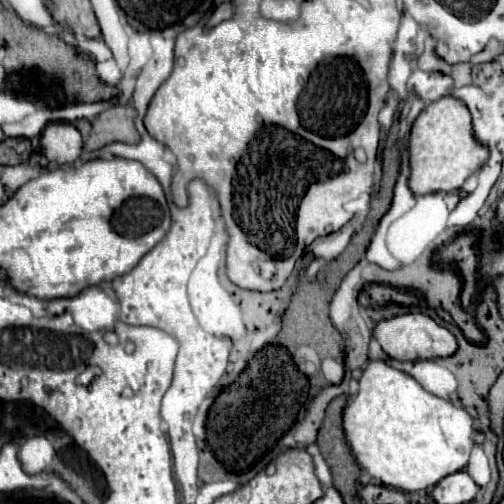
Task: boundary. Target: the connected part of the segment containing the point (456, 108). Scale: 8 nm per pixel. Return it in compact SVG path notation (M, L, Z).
M444 96L436 102L430 102L420 116L416 118L410 134L410 190L414 194L428 194L428 192L449 192L445 196L445 203L452 211L458 202L466 196L465 192L456 194L462 188L464 180L478 170L488 160L488 146L478 142L472 130L472 116L468 106L454 98Z

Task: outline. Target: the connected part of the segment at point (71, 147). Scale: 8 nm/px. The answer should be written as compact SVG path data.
M52 122L42 132L42 154L54 164L72 164L82 154L82 136L68 122Z

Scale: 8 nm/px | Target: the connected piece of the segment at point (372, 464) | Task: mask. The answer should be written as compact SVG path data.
M370 360L370 364L364 368L360 392L344 408L344 432L352 454L364 472L406 492L434 488L442 478L464 470L470 462L470 452L476 446L474 420L464 408L456 408L450 400L430 394L412 376L388 366L384 360Z

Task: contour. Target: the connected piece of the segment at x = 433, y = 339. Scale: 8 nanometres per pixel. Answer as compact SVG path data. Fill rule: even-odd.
M404 314L404 316L396 316L392 320L382 320L378 322L374 336L378 338L382 350L396 360L432 360L432 358L446 358L452 356L458 350L458 342L454 338L454 334L436 324L430 316L426 314Z

